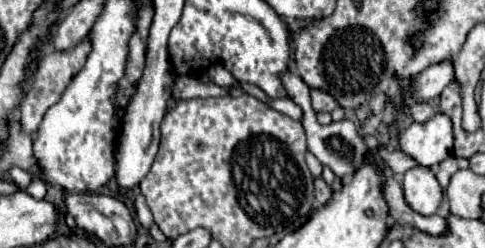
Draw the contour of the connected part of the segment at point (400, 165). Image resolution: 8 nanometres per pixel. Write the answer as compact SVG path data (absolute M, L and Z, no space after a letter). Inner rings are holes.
M397 148L387 150L387 154L385 154L383 158L387 160L387 164L389 164L397 174L403 174L405 170L409 170L409 168L415 166L415 160L413 160L413 158L407 158L407 154L403 154L403 152L397 150Z

